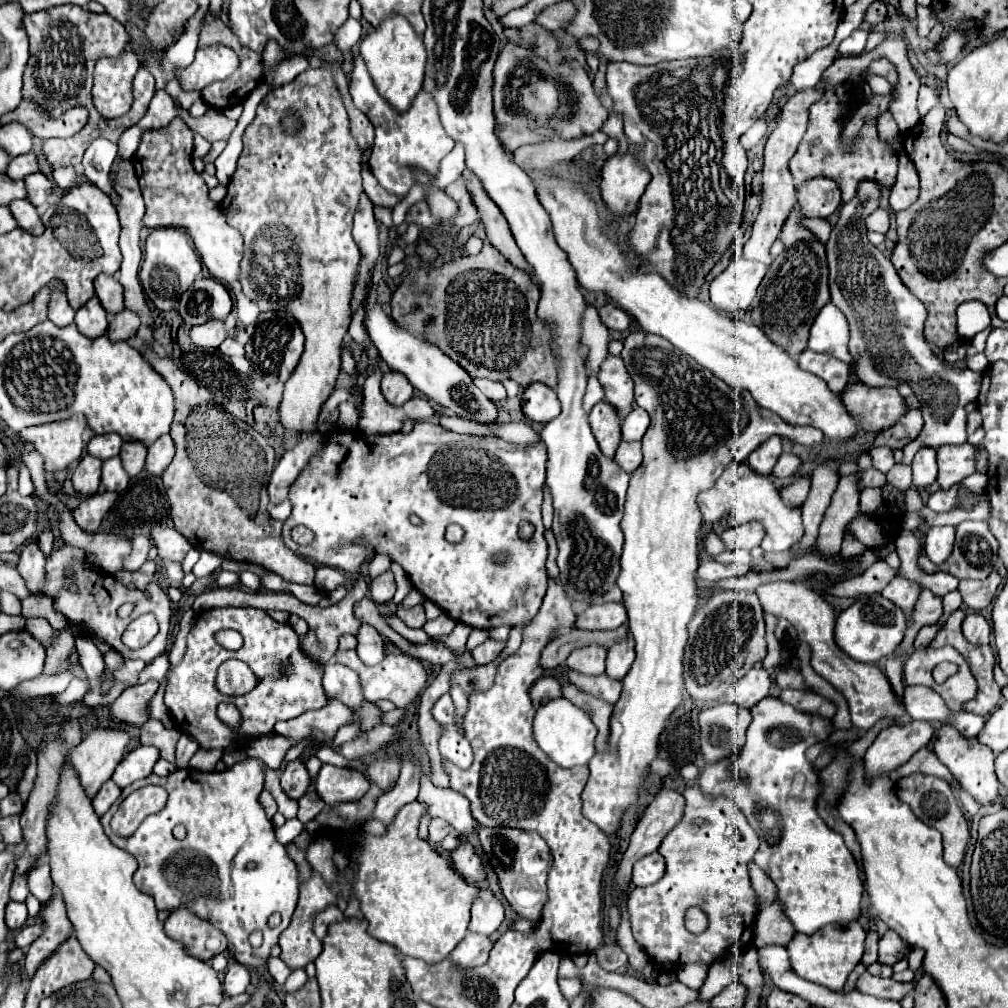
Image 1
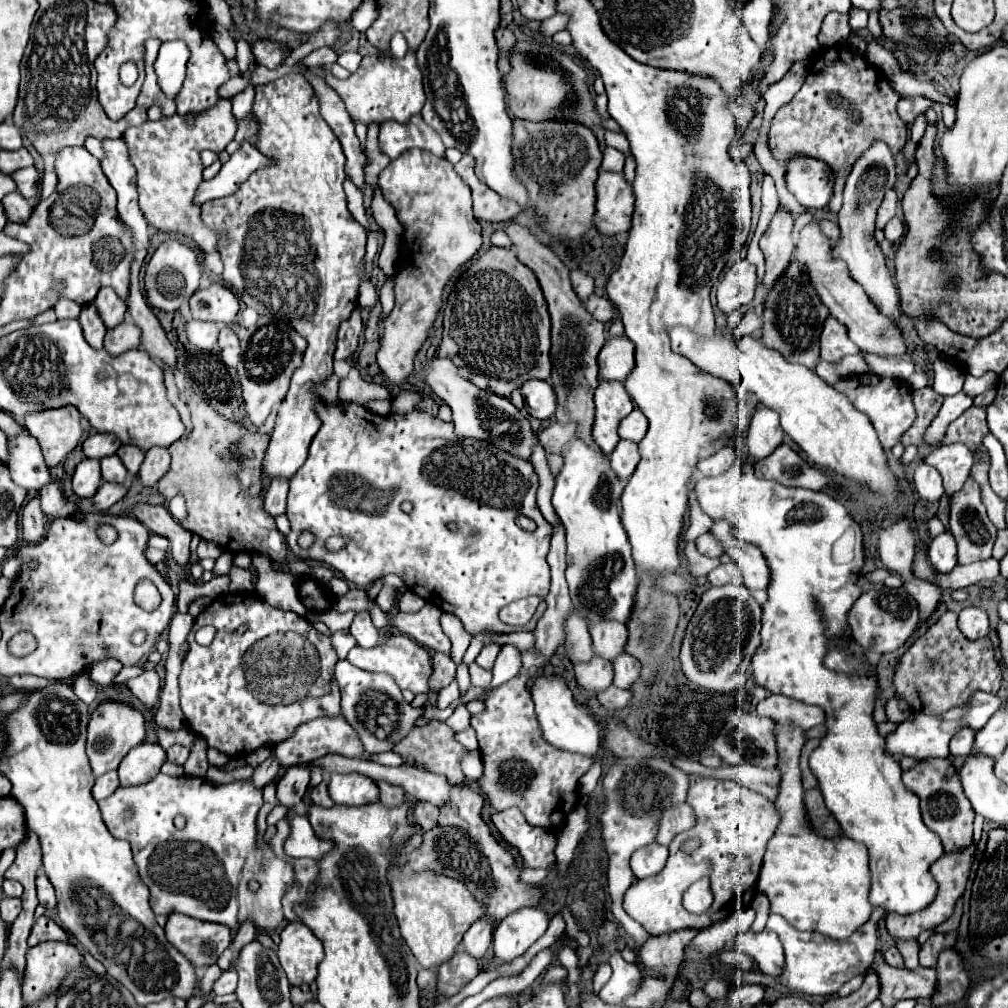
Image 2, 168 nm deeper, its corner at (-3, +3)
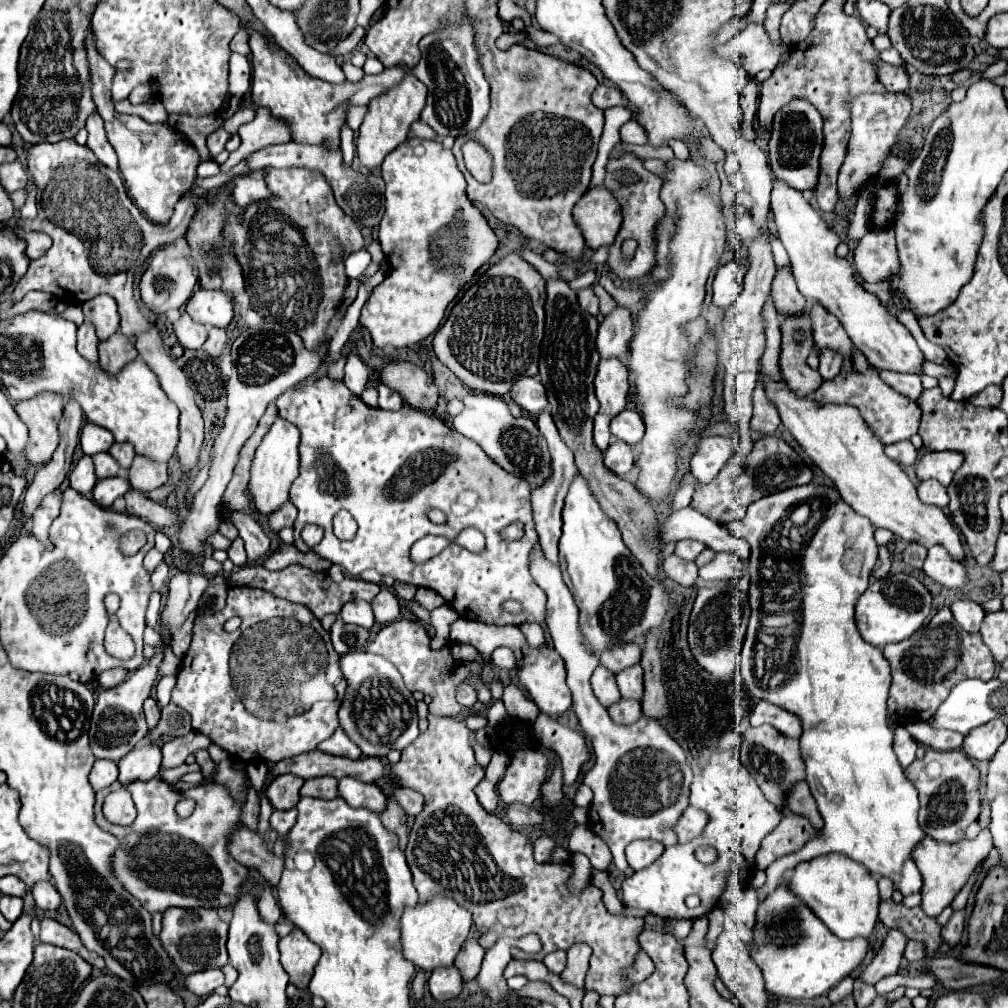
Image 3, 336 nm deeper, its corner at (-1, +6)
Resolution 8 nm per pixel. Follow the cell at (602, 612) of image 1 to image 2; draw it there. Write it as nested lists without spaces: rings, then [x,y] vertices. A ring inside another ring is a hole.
[[[597,621],[589,625],[589,633],[593,639],[595,653],[613,661],[617,655],[625,651],[625,639],[627,639],[627,627],[619,621]]]

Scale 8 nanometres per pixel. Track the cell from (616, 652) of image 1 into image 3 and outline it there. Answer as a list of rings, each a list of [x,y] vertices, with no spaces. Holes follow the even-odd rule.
[[[633,664],[617,674],[617,686],[621,690],[623,698],[635,698],[641,700],[643,696],[643,668],[639,664]]]

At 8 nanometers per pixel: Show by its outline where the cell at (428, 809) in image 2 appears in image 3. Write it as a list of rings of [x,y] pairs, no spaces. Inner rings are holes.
[[[397,788],[393,796],[409,816],[417,816],[425,806],[423,794],[419,794],[417,790],[411,790],[411,788]]]

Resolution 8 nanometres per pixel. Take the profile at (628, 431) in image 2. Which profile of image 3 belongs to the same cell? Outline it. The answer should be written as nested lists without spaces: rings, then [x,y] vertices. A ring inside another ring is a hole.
[[[625,408],[611,420],[611,434],[631,446],[635,446],[643,434],[645,434],[645,424],[641,420],[641,414],[633,408]]]

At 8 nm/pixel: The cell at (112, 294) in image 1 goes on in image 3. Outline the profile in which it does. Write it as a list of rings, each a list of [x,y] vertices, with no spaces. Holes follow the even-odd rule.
[[[99,294],[93,300],[83,302],[83,314],[85,320],[95,326],[99,340],[107,340],[119,328],[117,302],[109,294]]]

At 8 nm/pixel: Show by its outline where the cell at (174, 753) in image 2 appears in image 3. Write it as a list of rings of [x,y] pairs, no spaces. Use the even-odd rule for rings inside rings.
[[[189,732],[187,736],[181,738],[173,738],[169,742],[163,744],[163,766],[165,768],[173,768],[173,766],[181,766],[187,758],[187,754],[193,754],[199,748],[209,748],[211,740],[201,734],[201,732]]]

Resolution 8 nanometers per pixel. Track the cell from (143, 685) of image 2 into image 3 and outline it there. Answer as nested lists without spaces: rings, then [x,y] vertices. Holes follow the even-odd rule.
[[[149,696],[149,698],[145,700],[145,716],[147,716],[147,724],[149,724],[149,728],[153,730],[153,728],[157,726],[157,722],[159,722],[159,718],[161,718],[159,704],[157,704],[157,700],[155,700],[153,696]]]

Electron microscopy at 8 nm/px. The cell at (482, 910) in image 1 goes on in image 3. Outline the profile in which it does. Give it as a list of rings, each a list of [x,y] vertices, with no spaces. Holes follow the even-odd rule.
[[[471,936],[471,938],[467,938],[467,940],[463,942],[461,952],[459,952],[459,956],[455,958],[455,966],[461,968],[465,982],[467,982],[467,980],[473,980],[473,978],[479,974],[483,954],[485,954],[485,950],[483,950],[483,946],[479,944],[479,938]]]

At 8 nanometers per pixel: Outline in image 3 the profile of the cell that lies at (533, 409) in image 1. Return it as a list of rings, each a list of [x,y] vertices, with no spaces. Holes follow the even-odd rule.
[[[519,378],[511,388],[511,398],[535,416],[547,408],[545,388],[537,378]]]

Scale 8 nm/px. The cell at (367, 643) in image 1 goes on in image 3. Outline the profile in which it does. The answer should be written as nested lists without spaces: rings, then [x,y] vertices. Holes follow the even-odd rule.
[[[355,600],[355,602],[349,602],[341,608],[341,618],[343,622],[347,624],[357,624],[361,628],[371,628],[375,618],[373,618],[373,610],[371,610],[371,604],[363,602],[363,600]]]

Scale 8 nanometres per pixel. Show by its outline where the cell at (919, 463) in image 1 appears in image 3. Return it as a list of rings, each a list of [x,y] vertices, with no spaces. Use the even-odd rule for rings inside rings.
[[[923,480],[923,482],[919,482],[917,492],[919,492],[919,498],[925,500],[927,504],[935,504],[939,508],[945,508],[949,504],[949,496],[945,492],[945,486],[941,486],[935,480]]]

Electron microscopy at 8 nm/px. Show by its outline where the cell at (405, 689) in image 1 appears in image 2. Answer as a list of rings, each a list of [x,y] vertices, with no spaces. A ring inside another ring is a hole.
[[[401,633],[399,635],[391,635],[385,643],[377,645],[377,647],[371,647],[371,649],[353,647],[349,651],[347,659],[349,659],[349,663],[353,663],[359,669],[389,673],[397,681],[397,685],[401,689],[409,689],[413,693],[427,693],[429,691],[429,687],[427,687],[427,681],[429,681],[429,675],[431,675],[429,653],[427,653],[427,649],[423,649],[417,641],[413,641],[407,635],[401,635]]]

